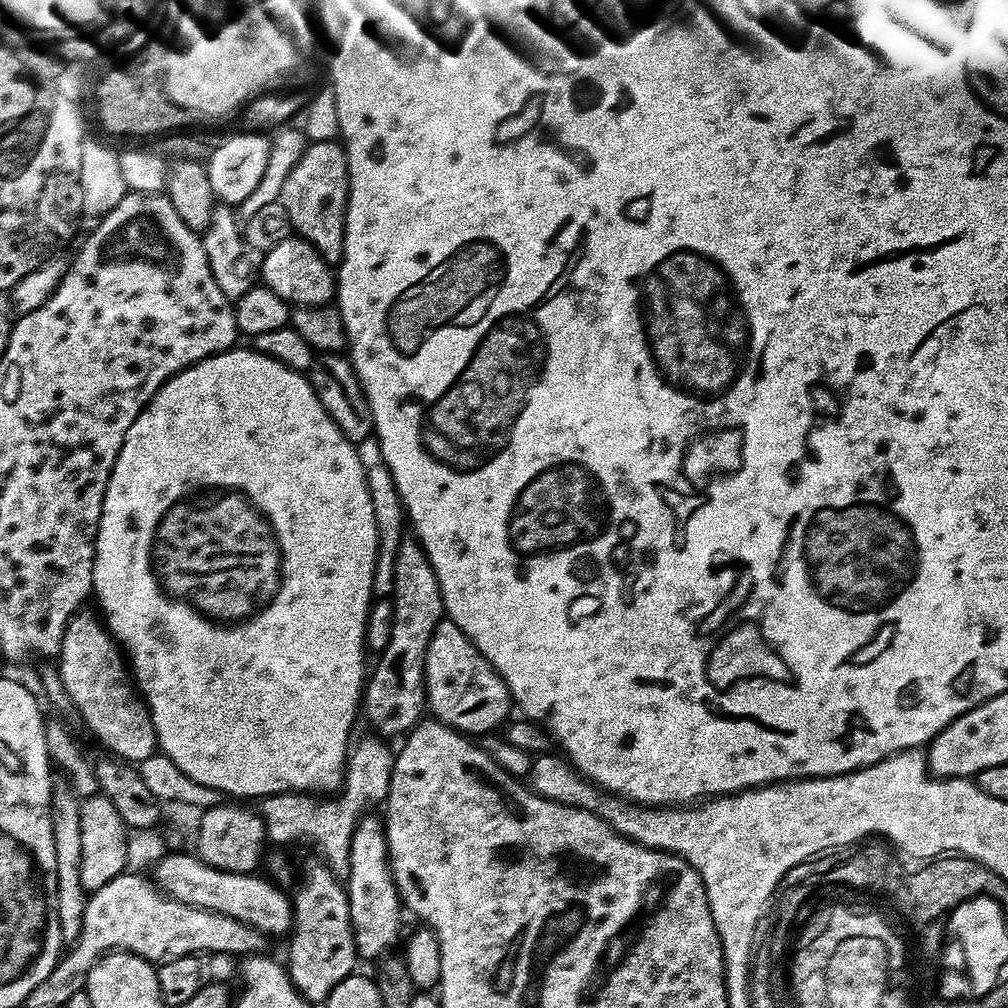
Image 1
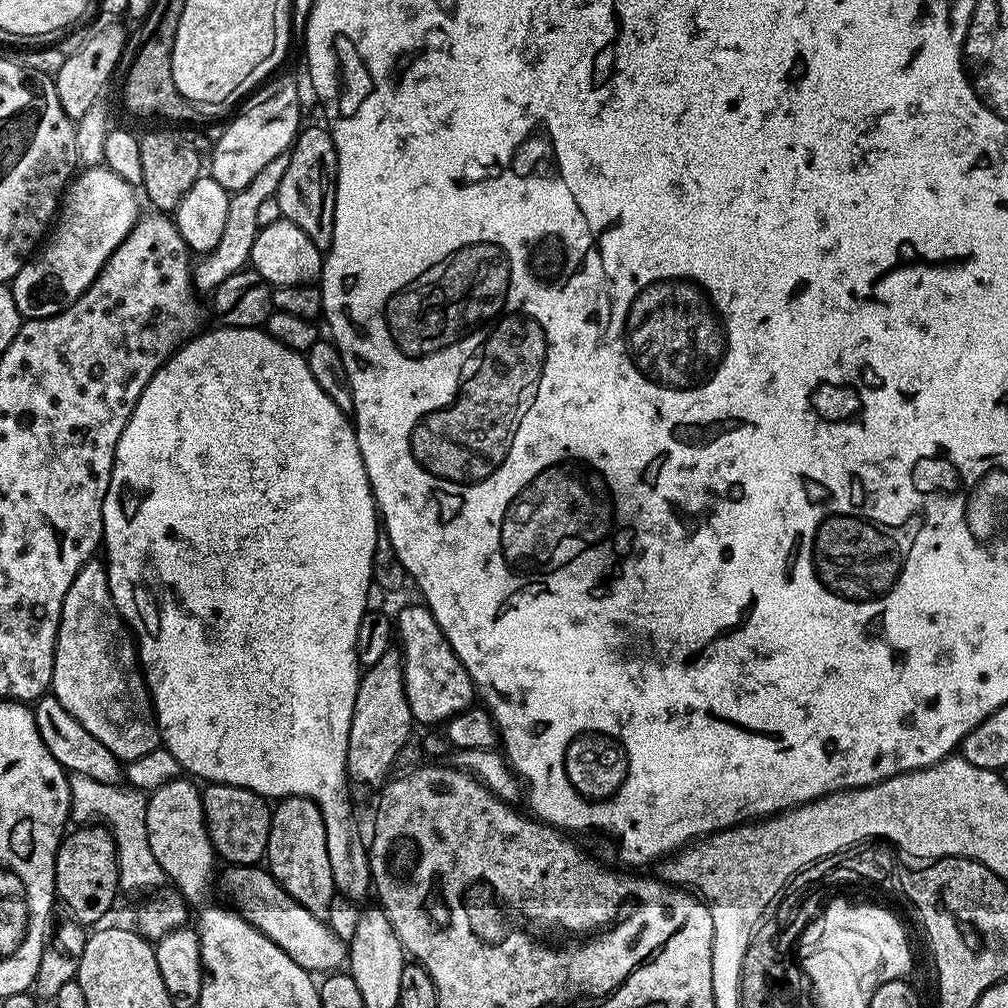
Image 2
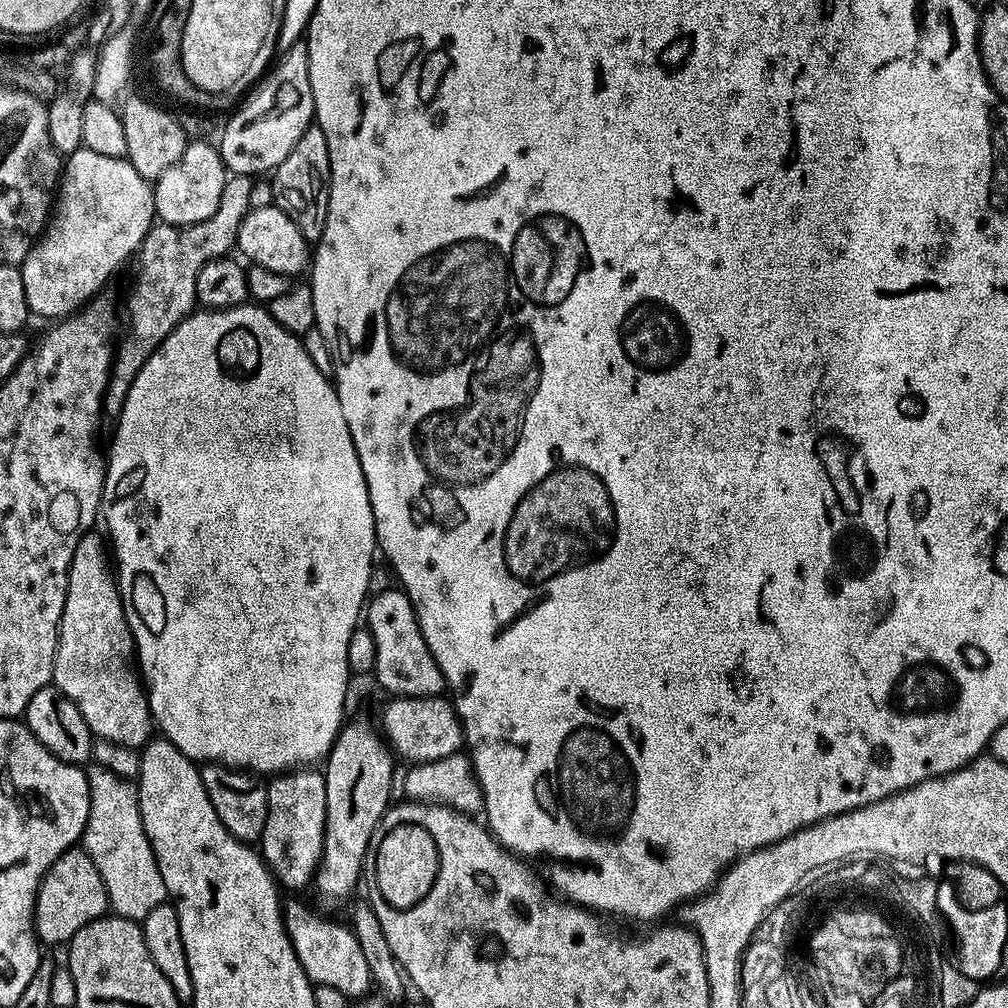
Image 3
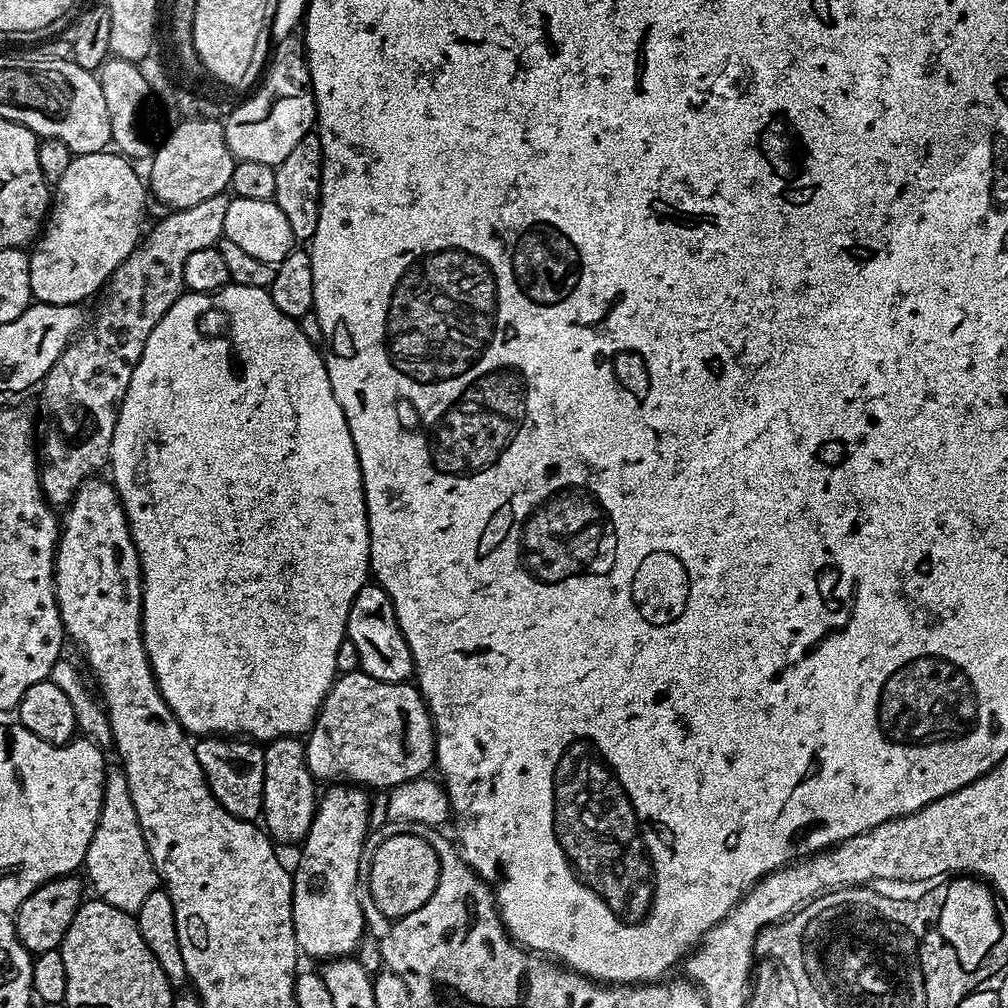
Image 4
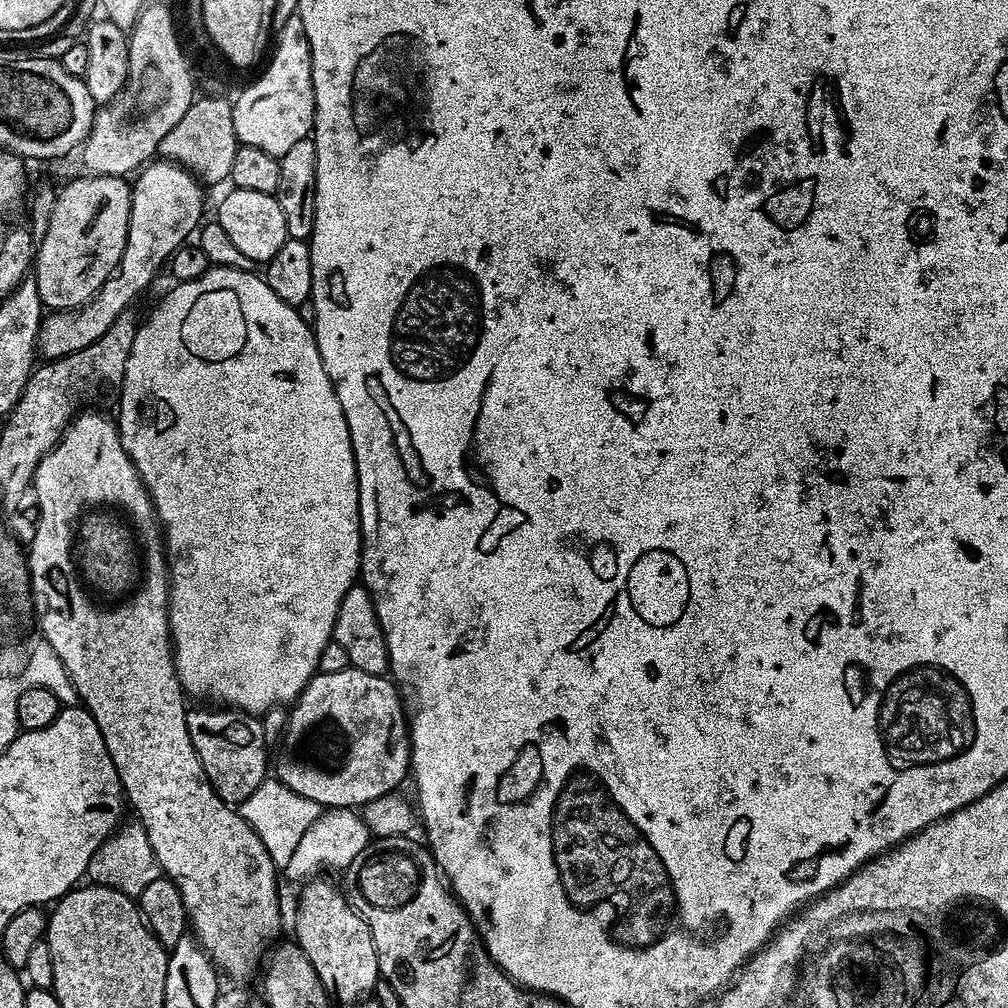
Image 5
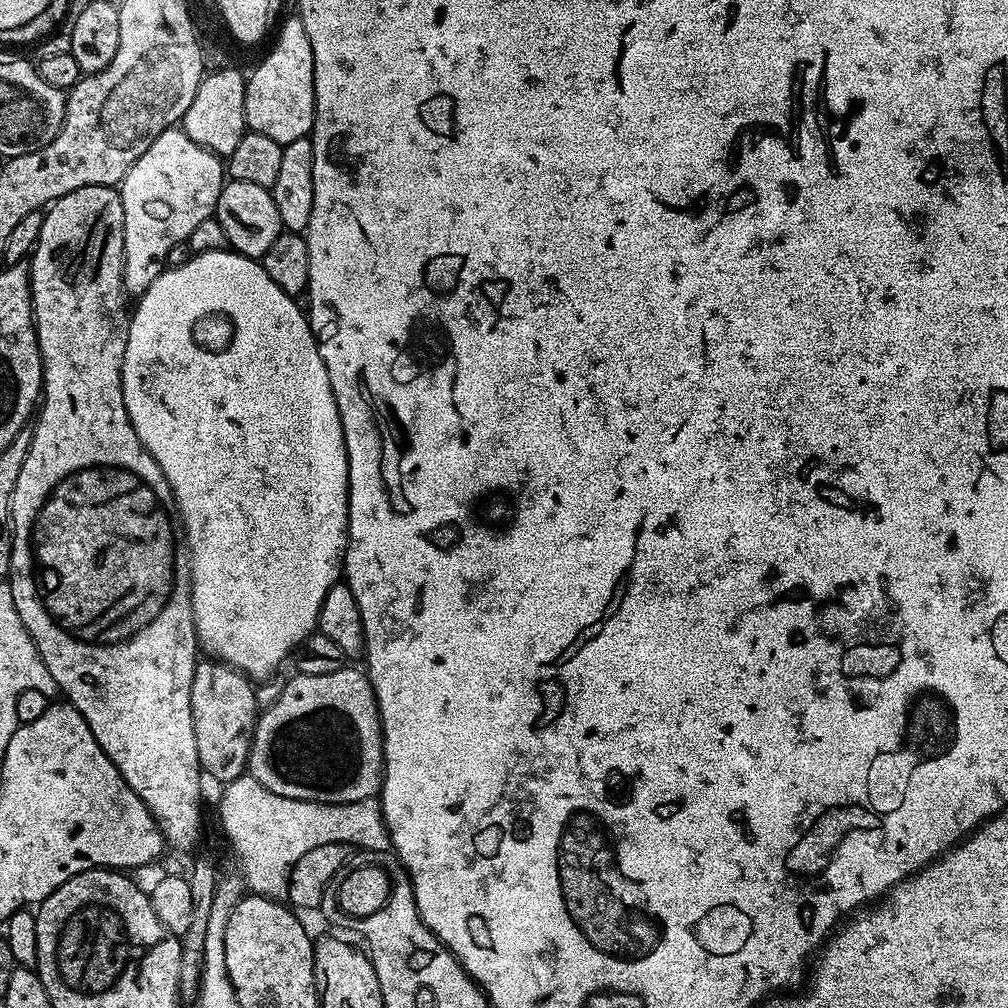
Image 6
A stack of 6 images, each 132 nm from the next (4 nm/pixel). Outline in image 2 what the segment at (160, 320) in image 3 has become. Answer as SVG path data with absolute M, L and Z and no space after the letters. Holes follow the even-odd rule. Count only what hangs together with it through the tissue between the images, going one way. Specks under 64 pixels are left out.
M288 152L278 154L264 169L257 174L242 190L231 193L228 198L228 213L226 214L226 226L222 229L222 238L218 238L218 246L214 246L212 252L205 252L195 261L192 268L192 282L197 293L206 292L212 294L224 279L241 271L249 263L254 238L260 233L258 226L258 205L266 202L266 198L276 195L278 186L282 182L282 174L286 174L286 166L290 166Z

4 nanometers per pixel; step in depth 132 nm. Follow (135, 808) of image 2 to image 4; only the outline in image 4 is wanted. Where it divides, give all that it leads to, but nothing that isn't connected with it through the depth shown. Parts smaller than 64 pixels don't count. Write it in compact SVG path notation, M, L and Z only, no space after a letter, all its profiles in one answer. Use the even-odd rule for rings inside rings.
M109 767L104 773L104 797L102 798L102 810L98 818L98 826L94 830L94 838L90 838L88 853L84 859L83 867L88 868L87 883L90 885L99 899L105 900L110 906L114 906L123 912L134 914L150 898L150 894L157 891L161 883L160 873L156 871L152 855L148 853L148 844L144 841L144 832L138 822L138 814L134 810L134 798L130 798L130 782L126 778L123 767Z

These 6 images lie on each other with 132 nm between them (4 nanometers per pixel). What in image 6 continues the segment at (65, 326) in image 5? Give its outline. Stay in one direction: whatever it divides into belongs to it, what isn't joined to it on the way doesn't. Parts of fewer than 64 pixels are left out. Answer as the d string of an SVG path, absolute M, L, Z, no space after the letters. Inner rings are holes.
M183 127L167 128L154 138L154 142L150 142L150 146L146 146L146 154L130 166L118 185L124 215L124 291L129 297L139 298L146 294L154 278L164 271L172 247L186 242L199 224L213 219L225 183L225 161L216 153L198 146L198 142L187 136Z

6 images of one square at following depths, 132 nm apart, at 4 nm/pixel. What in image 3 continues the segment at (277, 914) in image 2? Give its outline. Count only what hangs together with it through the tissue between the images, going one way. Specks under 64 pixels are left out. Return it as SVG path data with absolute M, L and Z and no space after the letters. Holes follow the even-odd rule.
M292 900L283 905L284 928L296 951L302 970L313 985L325 984L342 990L350 998L363 998L369 995L373 987L370 966L366 966L366 954L358 946L358 938L347 923L335 924L332 920L323 920L316 912L311 912L304 904Z

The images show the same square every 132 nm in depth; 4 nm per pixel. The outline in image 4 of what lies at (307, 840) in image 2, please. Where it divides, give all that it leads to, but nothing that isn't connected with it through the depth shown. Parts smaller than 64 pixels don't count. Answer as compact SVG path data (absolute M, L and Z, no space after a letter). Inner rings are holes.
M281 736L279 740L271 741L271 743L264 748L264 811L262 813L262 824L268 835L272 837L273 841L281 842L280 840L285 840L286 843L292 844L295 842L295 840L296 843L303 841L304 837L308 835L308 831L312 825L312 817L316 815L316 810L318 807L318 791L316 792L316 788L314 785L312 785L312 783L314 783L314 777L312 773L308 771L306 748L299 739L290 736Z

